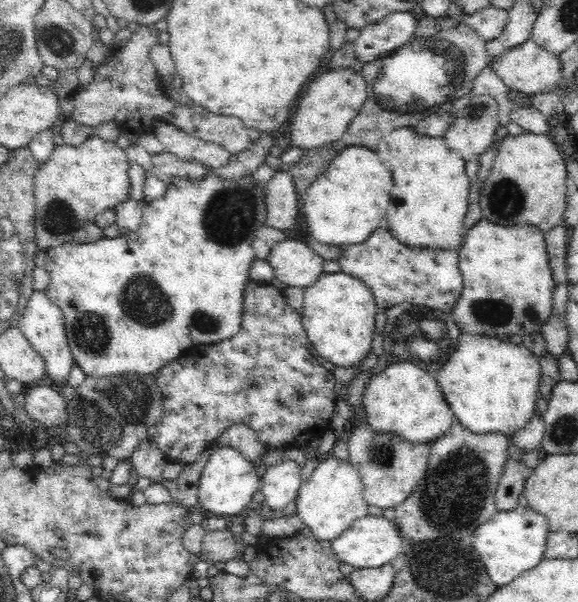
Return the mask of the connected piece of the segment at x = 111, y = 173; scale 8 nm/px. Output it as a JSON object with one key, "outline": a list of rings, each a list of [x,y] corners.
{"outline":[[[93,134],[80,146],[58,145],[48,162],[39,166],[34,179],[36,199],[36,243],[46,251],[71,243],[78,230],[94,223],[102,211],[114,210],[130,198],[130,160],[117,142],[104,141]]]}

